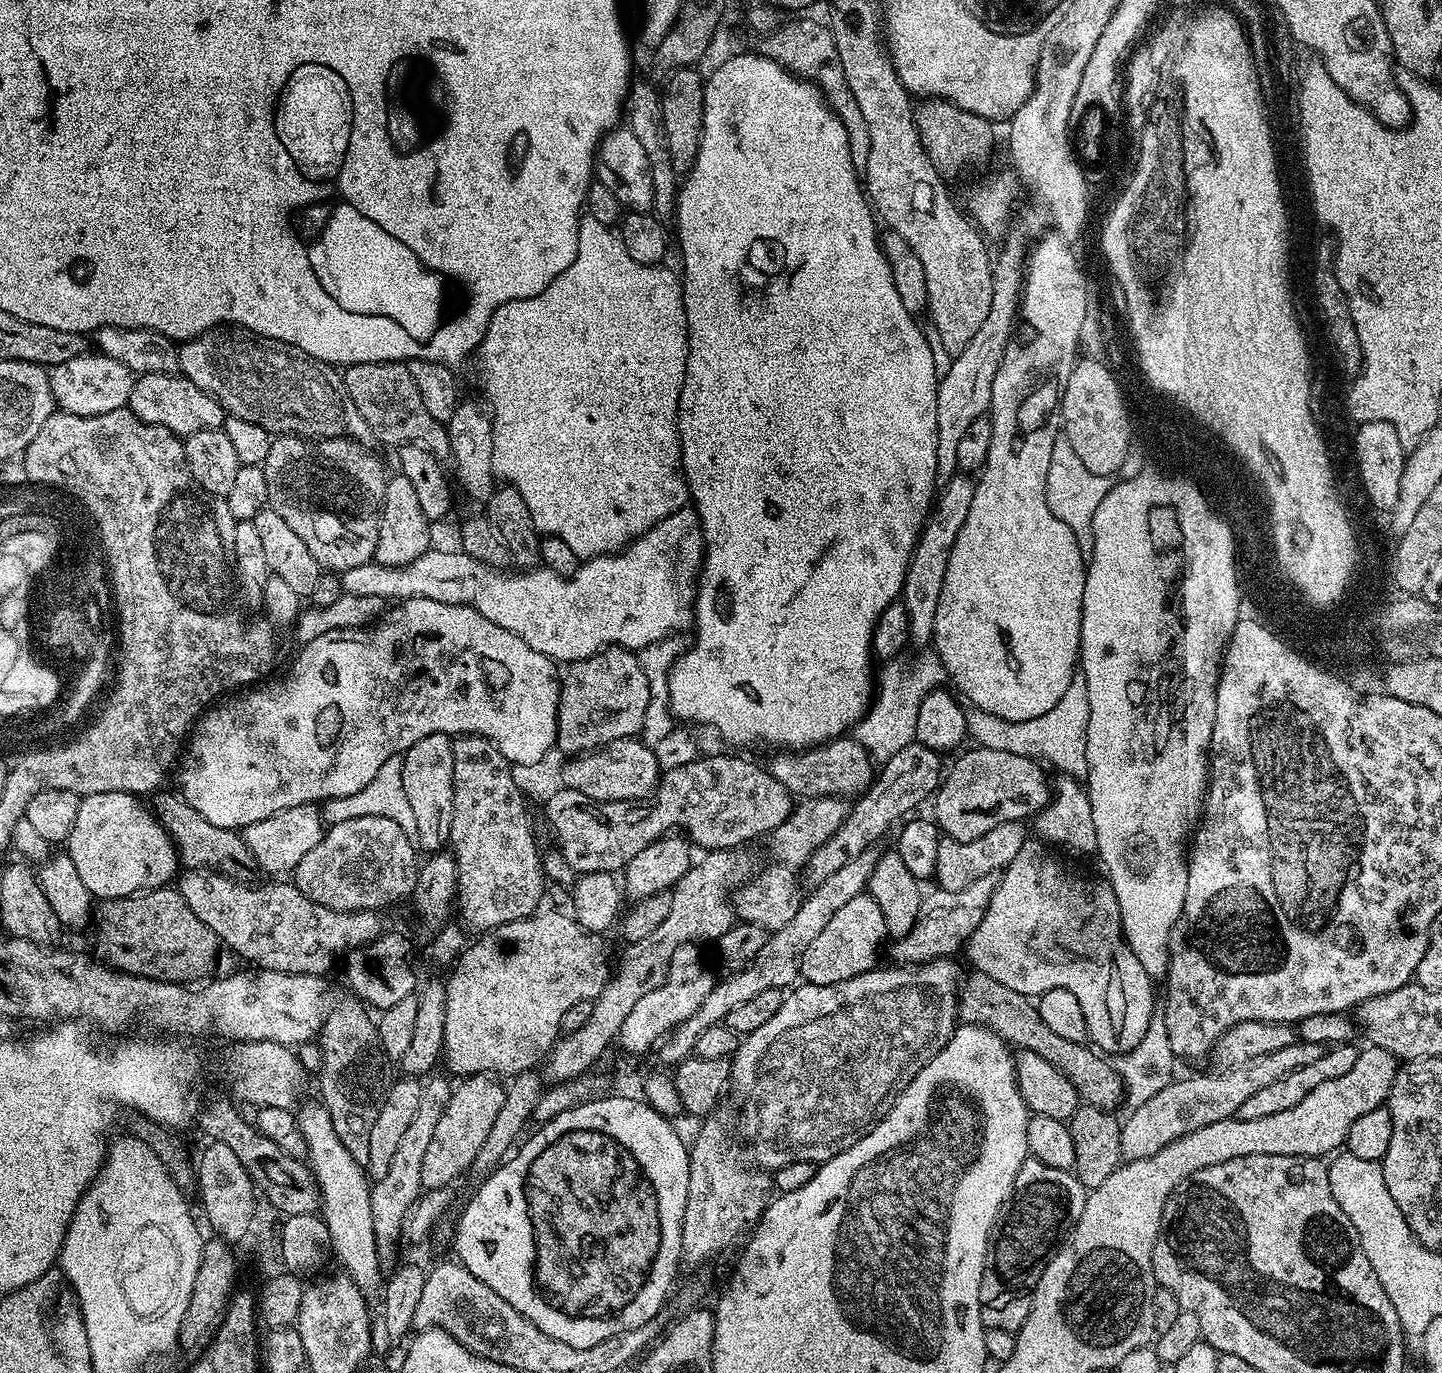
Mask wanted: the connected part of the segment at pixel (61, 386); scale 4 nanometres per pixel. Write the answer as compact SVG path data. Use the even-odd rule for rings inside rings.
M82 354L78 358L70 358L70 362L51 365L48 376L55 407L61 412L79 416L110 414L110 410L125 407L130 398L134 374L122 366L122 362L114 362L114 358L99 354L88 355Z

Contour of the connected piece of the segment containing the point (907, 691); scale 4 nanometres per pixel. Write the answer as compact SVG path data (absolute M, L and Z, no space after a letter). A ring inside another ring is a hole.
M935 651L914 659L903 667L899 661L891 661L878 672L878 695L873 699L868 711L852 728L852 738L857 741L877 762L882 764L915 743L918 724L918 709L926 694L937 691L947 683L947 672ZM944 683L944 684L942 684Z

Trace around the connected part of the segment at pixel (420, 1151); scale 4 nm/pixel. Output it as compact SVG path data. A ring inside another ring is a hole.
M432 1074L423 1081L418 1106L414 1109L414 1118L404 1131L394 1153L394 1159L390 1161L390 1170L386 1170L385 1176L371 1185L372 1189L372 1213L374 1214L374 1234L376 1235L376 1247L380 1250L392 1248L396 1239L401 1239L404 1231L404 1219L408 1217L408 1211L416 1203L417 1197L422 1194L420 1183L422 1182L422 1157L426 1155L426 1149L430 1147L430 1141L434 1135L434 1126L442 1118L442 1110L446 1110L446 1102L450 1102L453 1081L448 1081L447 1075L436 1076Z

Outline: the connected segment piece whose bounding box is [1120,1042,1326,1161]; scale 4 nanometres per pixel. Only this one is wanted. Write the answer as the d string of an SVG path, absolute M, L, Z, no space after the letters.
M1297 1042L1276 1050L1274 1054L1266 1054L1238 1068L1225 1068L1216 1072L1204 1072L1201 1076L1192 1076L1189 1080L1173 1079L1166 1090L1158 1090L1150 1102L1131 1109L1120 1125L1120 1155L1125 1161L1146 1158L1150 1154L1158 1154L1162 1146L1174 1142L1174 1138L1182 1138L1182 1134L1190 1134L1190 1130L1198 1130L1210 1122L1222 1122L1236 1115L1238 1106L1246 1102L1246 1098L1254 1098L1258 1090L1270 1086L1270 1082L1278 1082L1278 1078L1286 1078L1294 1070L1302 1066L1310 1066L1310 1062L1318 1062L1326 1050L1325 1045L1314 1042Z

